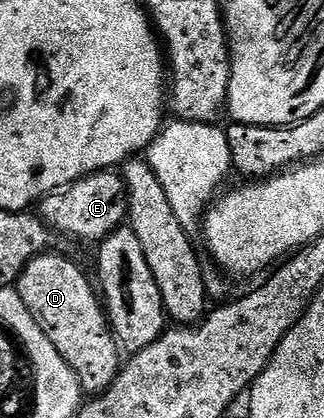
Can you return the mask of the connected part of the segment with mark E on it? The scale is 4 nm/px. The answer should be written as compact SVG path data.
M118 171L89 173L65 191L51 193L40 205L42 220L55 234L67 233L70 237L80 237L84 241L94 241L93 243L101 243L110 233L123 228L129 212L130 200L126 198L126 182Z

